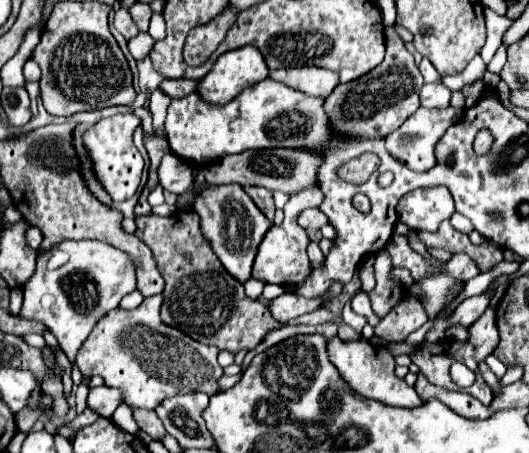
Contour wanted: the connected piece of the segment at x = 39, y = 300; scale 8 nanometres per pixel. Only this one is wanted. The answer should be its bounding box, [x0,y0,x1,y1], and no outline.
[18,240,136,362]

